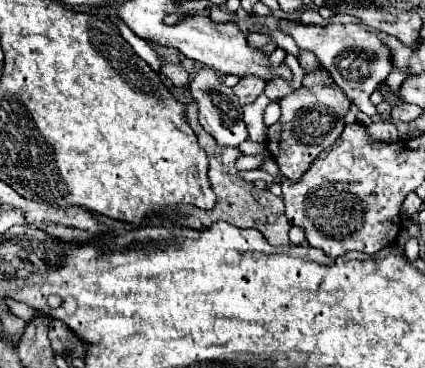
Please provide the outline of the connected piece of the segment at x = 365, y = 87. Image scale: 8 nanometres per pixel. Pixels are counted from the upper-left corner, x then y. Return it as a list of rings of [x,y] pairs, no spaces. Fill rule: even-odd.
[[[287,18],[279,20],[277,26],[281,32],[289,34],[301,50],[309,50],[319,58],[319,62],[327,68],[327,72],[331,74],[335,84],[347,94],[347,98],[361,112],[365,112],[367,116],[377,114],[369,96],[389,76],[393,66],[391,66],[389,48],[377,38],[375,32],[369,32],[359,24],[325,24],[325,26],[319,26],[319,24],[303,24],[303,22],[287,20]]]

